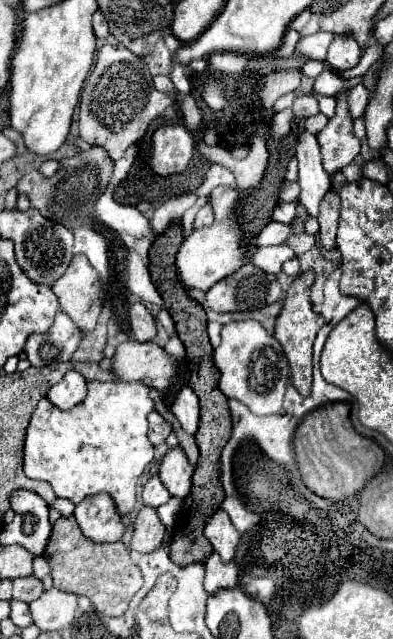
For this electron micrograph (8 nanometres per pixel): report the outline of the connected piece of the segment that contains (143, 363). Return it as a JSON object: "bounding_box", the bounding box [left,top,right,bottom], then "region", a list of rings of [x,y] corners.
{"bounding_box":[111,341,175,391],"region":[[[127,341],[115,349],[111,373],[115,375],[115,381],[139,381],[161,391],[169,385],[169,379],[175,373],[175,359],[165,355],[155,343]]]}

